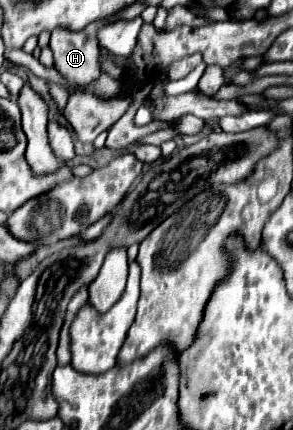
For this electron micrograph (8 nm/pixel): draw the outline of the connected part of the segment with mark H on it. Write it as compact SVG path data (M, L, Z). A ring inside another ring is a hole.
M103 20L89 24L79 34L69 34L69 30L51 32L49 48L53 50L55 70L67 80L69 92L83 90L101 76L95 32L103 24Z

